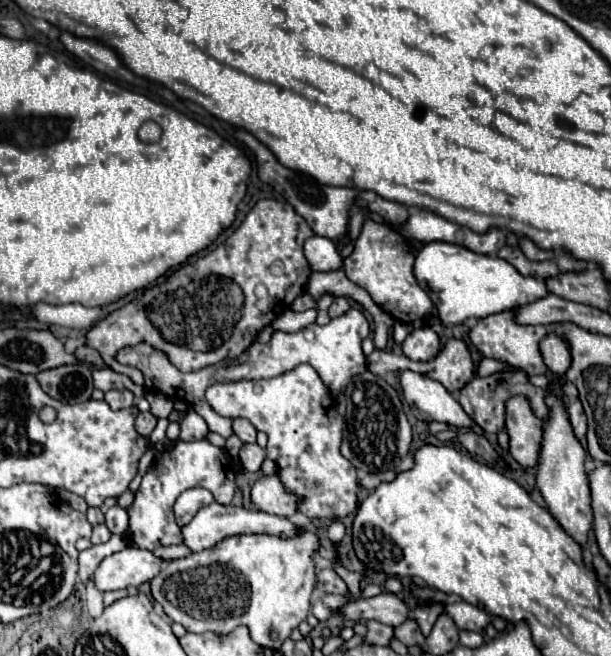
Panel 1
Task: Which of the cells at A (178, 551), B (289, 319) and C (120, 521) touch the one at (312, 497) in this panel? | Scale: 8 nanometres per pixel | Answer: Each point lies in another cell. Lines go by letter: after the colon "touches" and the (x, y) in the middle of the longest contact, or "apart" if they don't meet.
A: apart
B: apart
C: apart

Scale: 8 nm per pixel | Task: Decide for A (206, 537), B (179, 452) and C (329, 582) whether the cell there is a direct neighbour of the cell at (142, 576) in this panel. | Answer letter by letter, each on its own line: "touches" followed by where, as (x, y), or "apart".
A: apart
B: touches (145, 549)
C: apart

